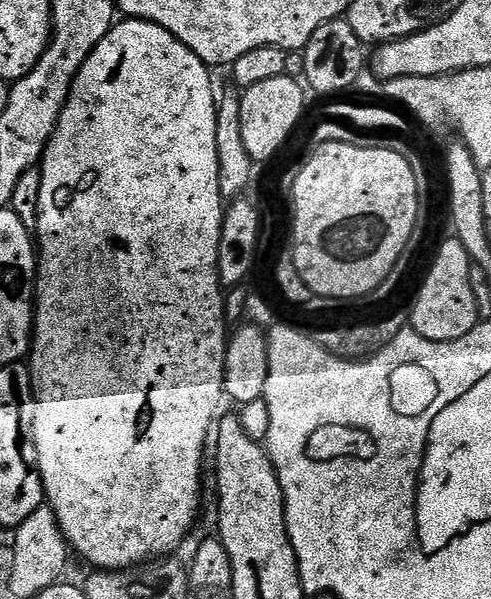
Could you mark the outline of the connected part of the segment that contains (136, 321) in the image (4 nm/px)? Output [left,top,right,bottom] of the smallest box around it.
[29,18,229,571]

